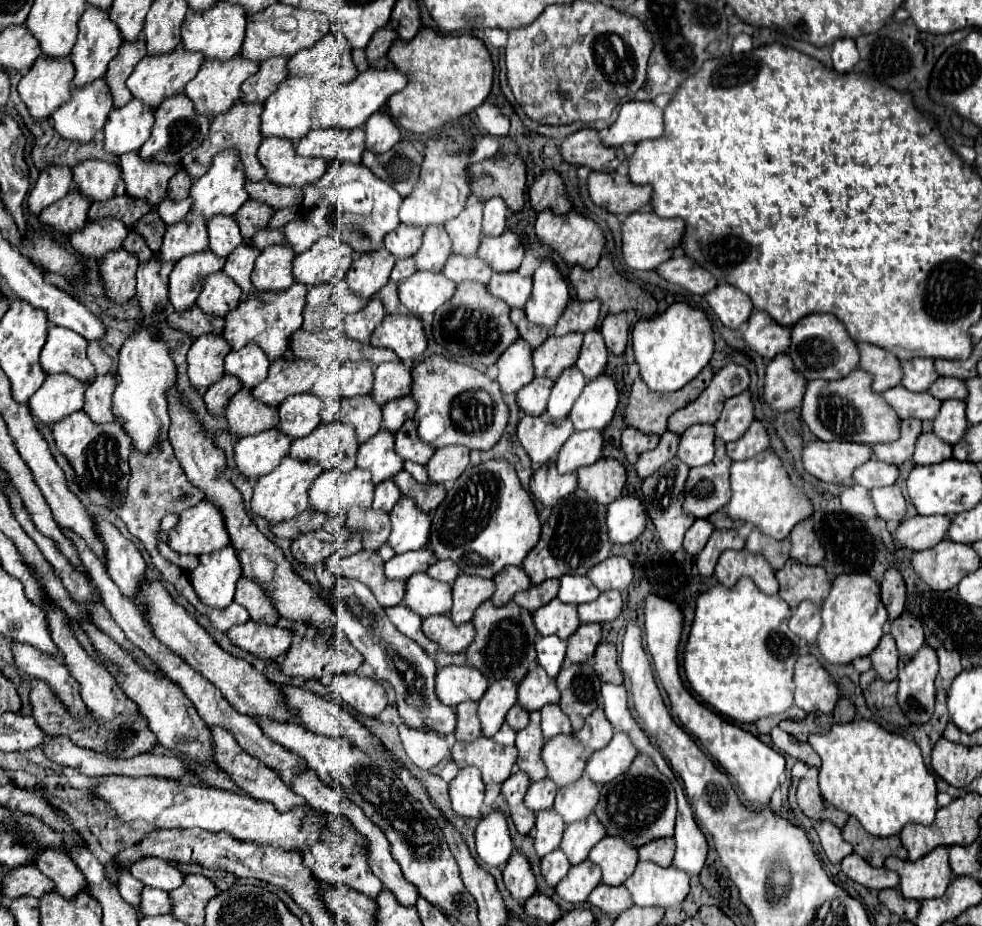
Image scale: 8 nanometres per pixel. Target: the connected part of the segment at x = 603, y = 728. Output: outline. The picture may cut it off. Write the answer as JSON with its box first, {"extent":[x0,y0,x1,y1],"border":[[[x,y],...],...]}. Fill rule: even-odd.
{"extent":[576,707,614,753],"border":[[[598,707],[598,709],[588,717],[586,725],[584,725],[580,731],[576,731],[576,735],[578,735],[578,739],[582,741],[582,745],[586,745],[586,749],[588,749],[590,753],[594,753],[594,751],[602,749],[604,745],[608,745],[608,741],[610,741],[612,735],[614,735],[614,727],[608,723],[608,719],[606,719],[606,715],[604,715],[604,709]]]}

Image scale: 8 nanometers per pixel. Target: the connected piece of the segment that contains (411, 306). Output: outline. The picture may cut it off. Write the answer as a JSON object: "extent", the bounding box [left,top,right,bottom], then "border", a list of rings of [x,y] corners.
{"extent":[398,271,456,317],"border":[[[416,271],[398,285],[402,305],[418,317],[434,315],[434,311],[444,305],[444,301],[448,301],[454,291],[456,285],[446,279],[442,271]]]}

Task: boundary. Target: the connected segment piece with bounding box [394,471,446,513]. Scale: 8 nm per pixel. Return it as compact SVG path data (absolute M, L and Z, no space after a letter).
M400 471L394 477L396 485L400 487L402 495L416 499L416 503L420 505L420 509L424 509L426 513L436 509L442 499L446 497L446 485L438 485L438 483L418 483L414 481L414 477L408 471Z

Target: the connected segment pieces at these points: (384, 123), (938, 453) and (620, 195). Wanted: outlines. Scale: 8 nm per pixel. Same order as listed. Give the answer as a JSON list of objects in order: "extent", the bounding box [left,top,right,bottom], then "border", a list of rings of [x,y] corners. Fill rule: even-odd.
[{"extent":[364,111,402,153],"border":[[[376,111],[364,123],[364,131],[366,131],[366,149],[374,153],[390,151],[402,139],[396,121],[392,121],[392,117],[386,111]]]},{"extent":[914,433,952,465],"border":[[[924,433],[920,435],[914,451],[914,463],[916,465],[932,465],[932,463],[942,463],[952,457],[952,445],[936,437],[934,433]]]},{"extent":[588,171,652,217],"border":[[[594,171],[588,177],[588,193],[596,205],[620,217],[640,211],[652,199],[650,185],[636,185],[626,175],[620,175],[616,171]]]}]

